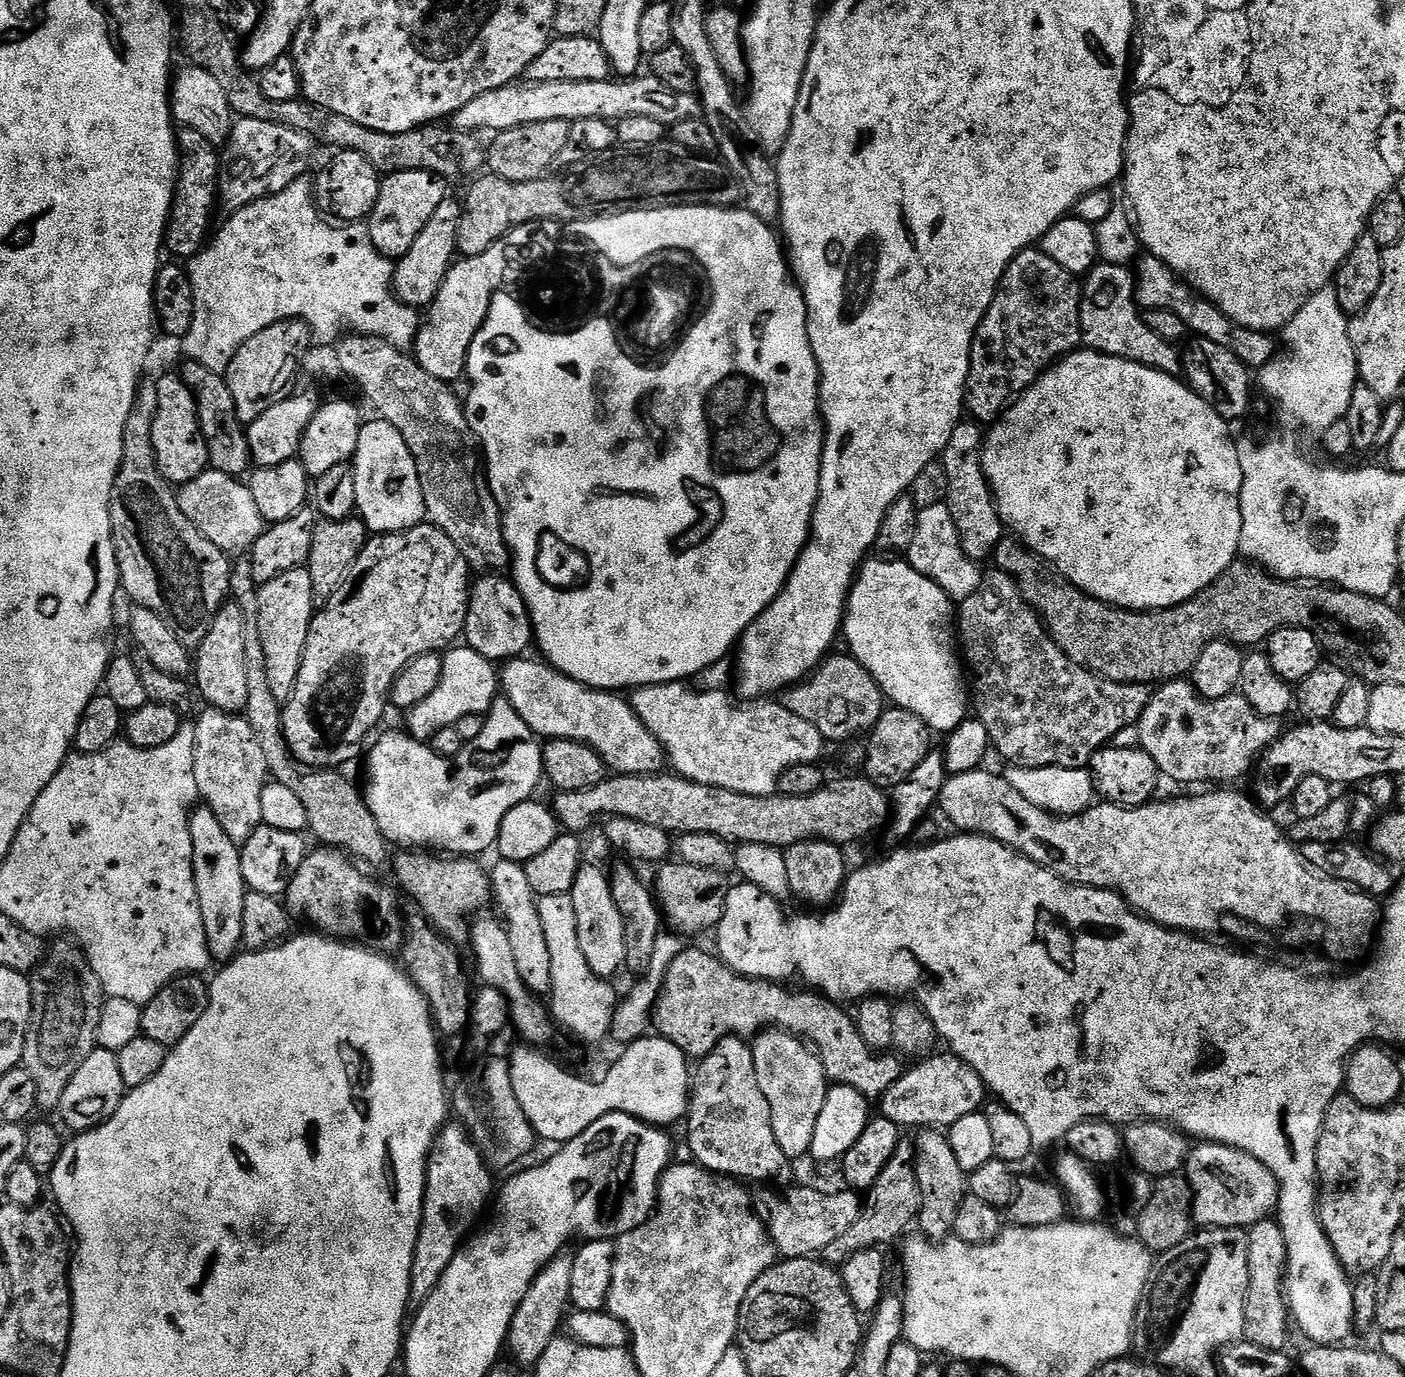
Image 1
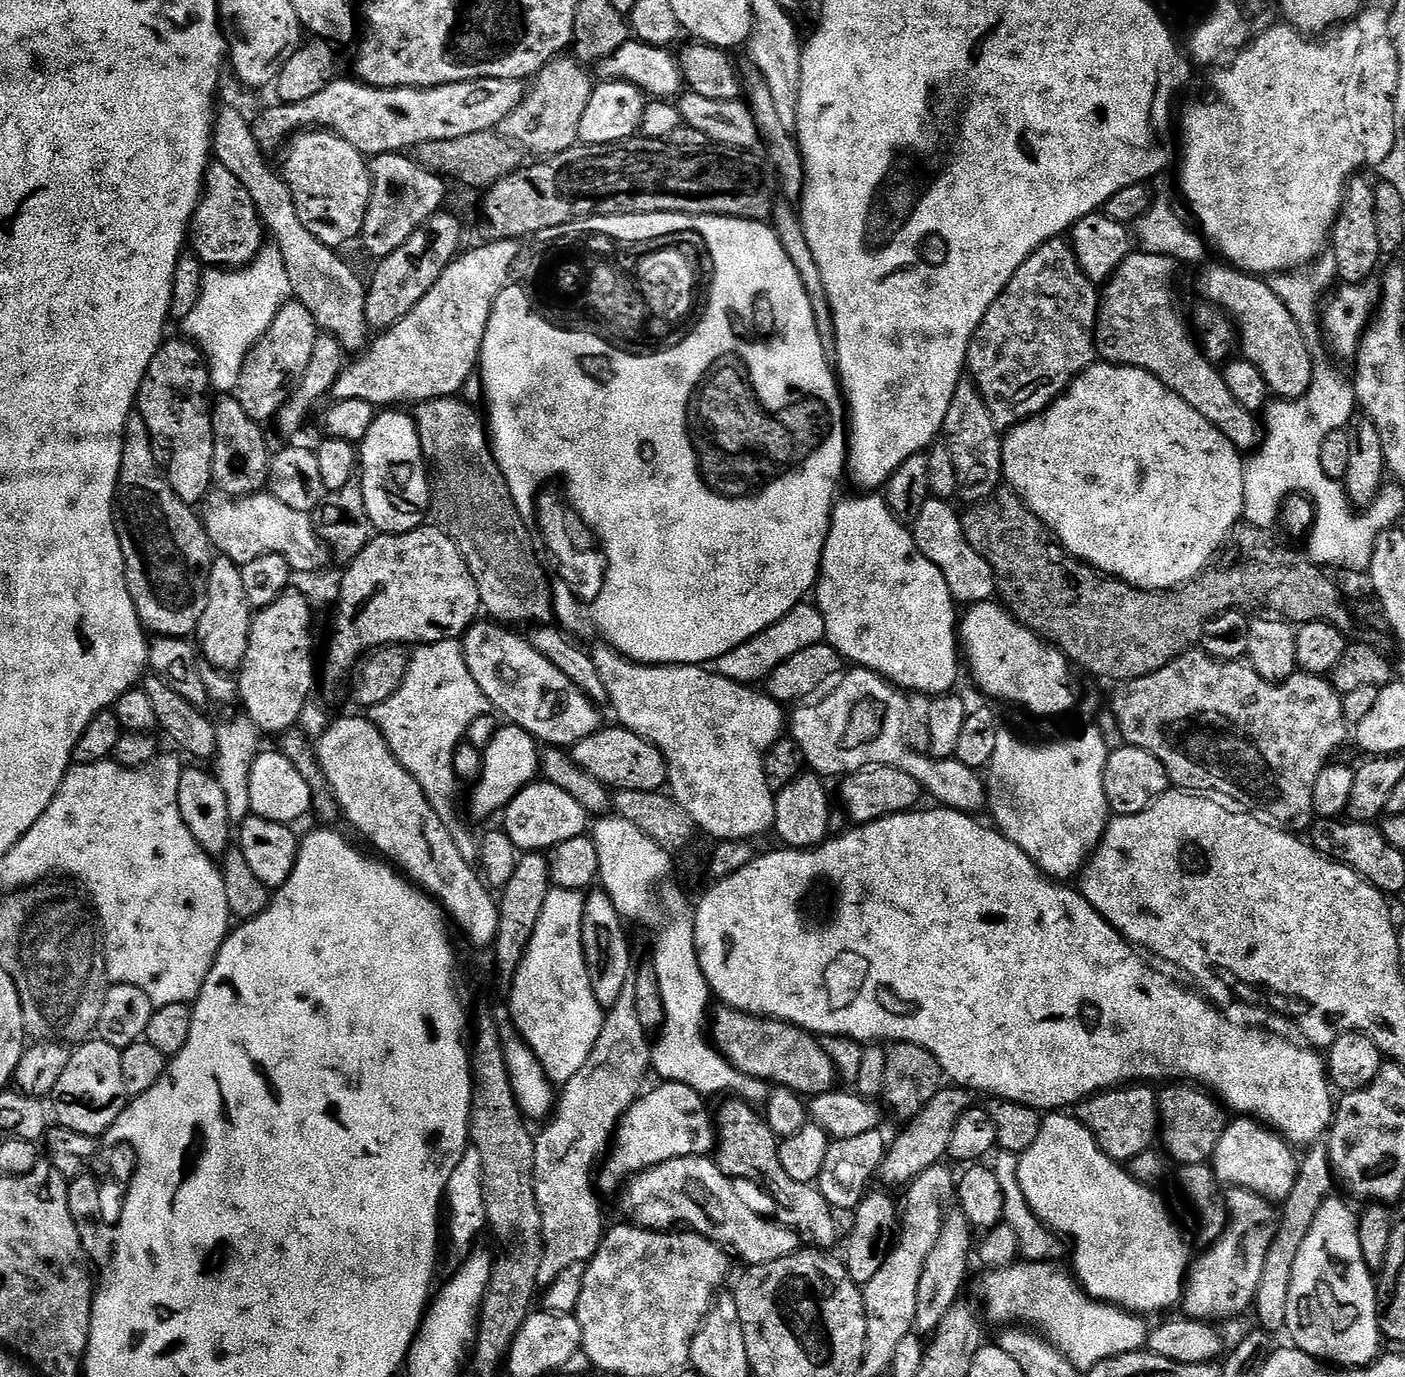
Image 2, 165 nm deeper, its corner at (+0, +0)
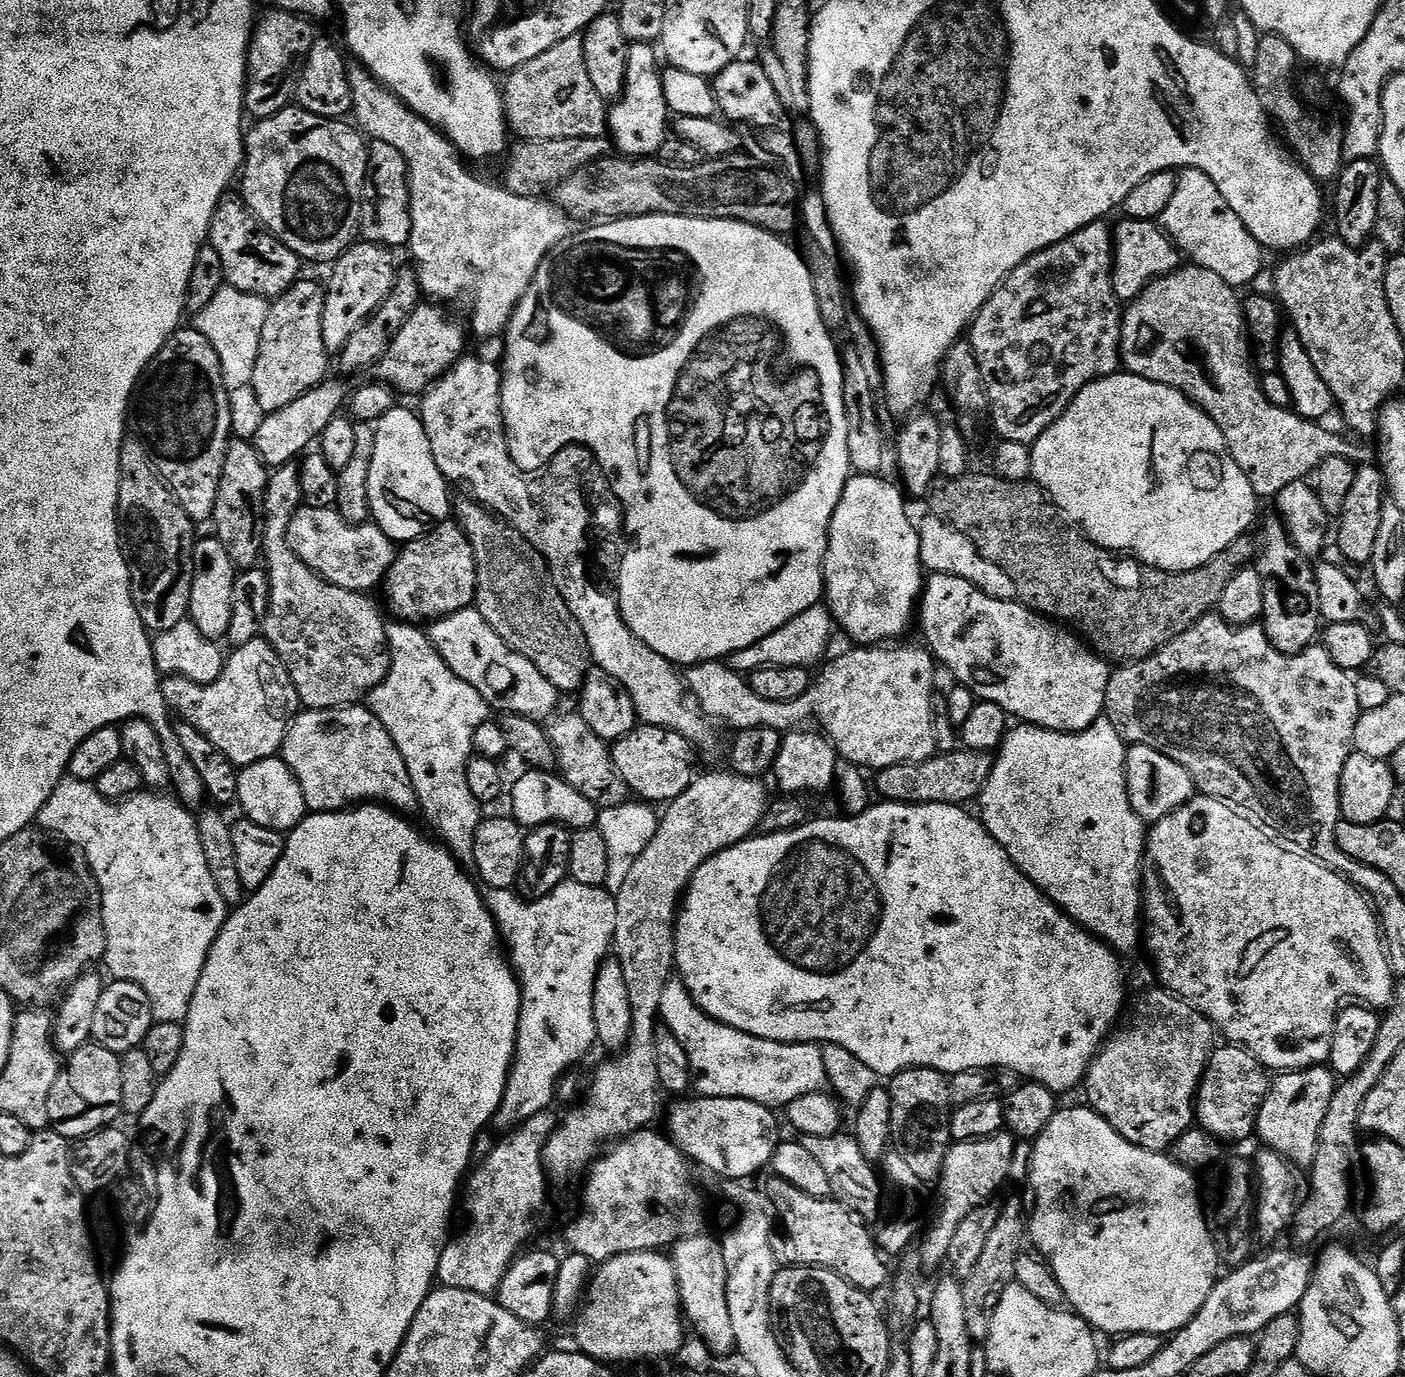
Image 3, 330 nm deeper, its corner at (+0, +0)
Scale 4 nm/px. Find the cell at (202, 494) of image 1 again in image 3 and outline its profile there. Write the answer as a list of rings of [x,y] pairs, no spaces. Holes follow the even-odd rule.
[[[305,507],[297,511],[288,527],[286,539],[293,555],[320,579],[357,594],[368,592],[371,588],[379,589],[398,555],[397,545],[375,523],[351,525],[335,507]]]

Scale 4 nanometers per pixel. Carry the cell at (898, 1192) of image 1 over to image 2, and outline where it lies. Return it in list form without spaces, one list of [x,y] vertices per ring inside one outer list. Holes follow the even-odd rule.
[[[944,1086],[926,1102],[926,1106],[907,1125],[905,1132],[896,1136],[896,1141],[887,1145],[884,1160],[880,1163],[879,1183],[901,1184],[907,1186],[930,1166],[941,1163],[947,1157],[950,1146],[950,1134],[954,1134],[954,1126],[958,1118],[970,1107],[973,1107],[974,1096],[967,1088]]]

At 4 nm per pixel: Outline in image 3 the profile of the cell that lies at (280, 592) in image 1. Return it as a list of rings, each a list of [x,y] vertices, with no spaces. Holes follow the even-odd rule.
[[[260,638],[235,649],[231,653],[233,656],[229,655],[225,659],[219,678],[212,684],[201,686],[193,680],[185,680],[183,676],[169,675],[160,686],[169,709],[174,710],[175,715],[180,715],[186,723],[193,724],[212,743],[209,745],[215,751],[221,752],[237,769],[250,766],[254,762],[273,759],[283,749],[284,736],[288,732],[288,703],[294,700],[293,689],[282,675],[282,664],[279,659],[260,660],[264,656],[264,650],[266,651],[266,644]]]

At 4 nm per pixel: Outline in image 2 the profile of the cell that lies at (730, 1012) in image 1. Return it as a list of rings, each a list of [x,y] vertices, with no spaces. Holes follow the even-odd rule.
[[[736,1008],[717,1009],[710,1020],[711,1043],[742,1075],[788,1088],[801,1098],[821,1096],[837,1087],[836,1064],[813,1033],[781,1020],[750,1016]]]

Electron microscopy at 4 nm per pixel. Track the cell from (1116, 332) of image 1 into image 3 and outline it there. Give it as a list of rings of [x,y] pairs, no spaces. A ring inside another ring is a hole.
[[[1188,266],[1183,270],[1177,270],[1170,276],[1164,276],[1161,280],[1155,280],[1149,288],[1142,290],[1142,294],[1138,299],[1131,301],[1127,305],[1128,308],[1124,312],[1124,321],[1120,324],[1120,356],[1124,359],[1124,364],[1129,373],[1133,376],[1140,376],[1149,385],[1160,386],[1156,384],[1165,384],[1168,388],[1173,388],[1176,392],[1181,392],[1184,396],[1189,396],[1193,400],[1195,407],[1203,412],[1207,419],[1212,421],[1212,427],[1216,429],[1219,439],[1228,447],[1228,452],[1232,455],[1234,463],[1240,467],[1239,475],[1246,481],[1247,487],[1256,493],[1257,497],[1274,498],[1278,492],[1284,490],[1291,483],[1307,481],[1311,472],[1316,467],[1327,465],[1328,461],[1337,458],[1348,458],[1353,454],[1352,448],[1339,436],[1336,432],[1331,432],[1328,428],[1323,428],[1323,423],[1315,420],[1303,420],[1301,416],[1293,414],[1289,409],[1276,408],[1264,396],[1264,388],[1261,381],[1256,380],[1256,376],[1252,373],[1252,364],[1248,361],[1248,348],[1244,345],[1244,336],[1246,337],[1245,318],[1242,315],[1241,301],[1236,298],[1238,296],[1237,289],[1230,287],[1226,282],[1222,282],[1222,278],[1218,278],[1218,274],[1210,274],[1202,268]]]

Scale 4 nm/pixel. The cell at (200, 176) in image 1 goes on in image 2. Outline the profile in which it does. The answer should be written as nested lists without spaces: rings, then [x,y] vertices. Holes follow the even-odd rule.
[[[209,163],[204,172],[200,203],[196,206],[190,225],[190,248],[196,259],[212,270],[245,268],[260,253],[265,240],[266,233],[260,216],[246,190],[242,190],[238,178],[234,178],[226,166]]]

